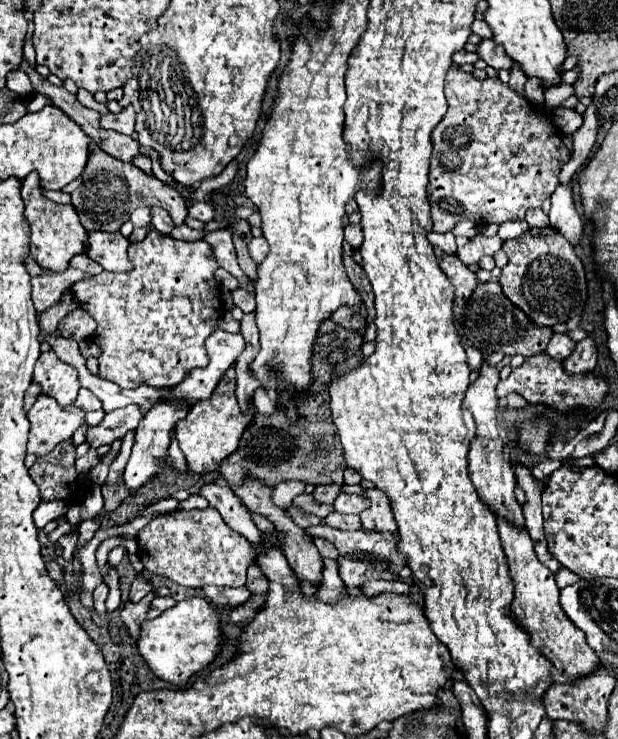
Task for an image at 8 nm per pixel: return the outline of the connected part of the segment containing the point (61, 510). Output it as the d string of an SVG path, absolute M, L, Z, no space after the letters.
M42 501L42 503L34 509L34 525L36 525L38 529L42 529L48 521L60 519L66 511L68 511L68 503L64 503L64 501L48 501L48 503Z

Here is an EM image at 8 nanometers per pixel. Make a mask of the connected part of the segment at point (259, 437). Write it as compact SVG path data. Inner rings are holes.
M312 393L300 395L298 411L300 419L296 423L288 423L288 417L280 413L280 409L272 417L258 415L252 427L244 431L240 437L240 445L228 459L220 465L220 475L230 485L240 485L244 477L252 475L268 485L278 485L282 481L298 479L312 485L326 485L326 483L340 483L344 469L344 451L340 451L340 439L334 431L330 413L326 403L314 399Z

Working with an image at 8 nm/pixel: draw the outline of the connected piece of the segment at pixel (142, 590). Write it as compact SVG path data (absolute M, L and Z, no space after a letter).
M138 575L132 583L132 589L130 589L130 601L140 601L148 591L152 591L152 581Z

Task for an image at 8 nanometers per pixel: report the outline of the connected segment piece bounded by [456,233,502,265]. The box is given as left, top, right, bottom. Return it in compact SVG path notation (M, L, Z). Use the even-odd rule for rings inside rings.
M478 233L464 247L458 247L456 255L462 263L472 265L472 263L478 263L478 259L484 255L494 255L500 247L502 247L502 239L498 235L486 237L482 233Z

